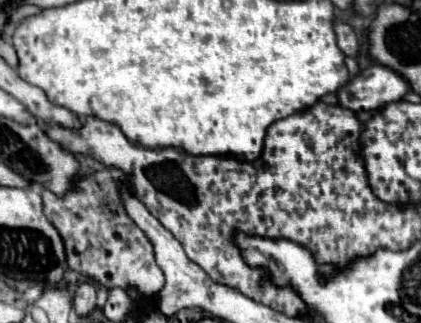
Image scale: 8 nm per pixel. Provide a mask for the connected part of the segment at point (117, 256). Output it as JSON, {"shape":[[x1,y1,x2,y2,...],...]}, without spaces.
{"shape":[[100,169,94,175,84,175,76,183,74,191,66,193,62,199,52,195,50,191,42,191,44,213,64,239,70,269,108,289,136,287,144,295,154,297,162,291,166,279,162,269,154,261,150,241,122,207,116,185,118,181,128,183,122,171]]}

